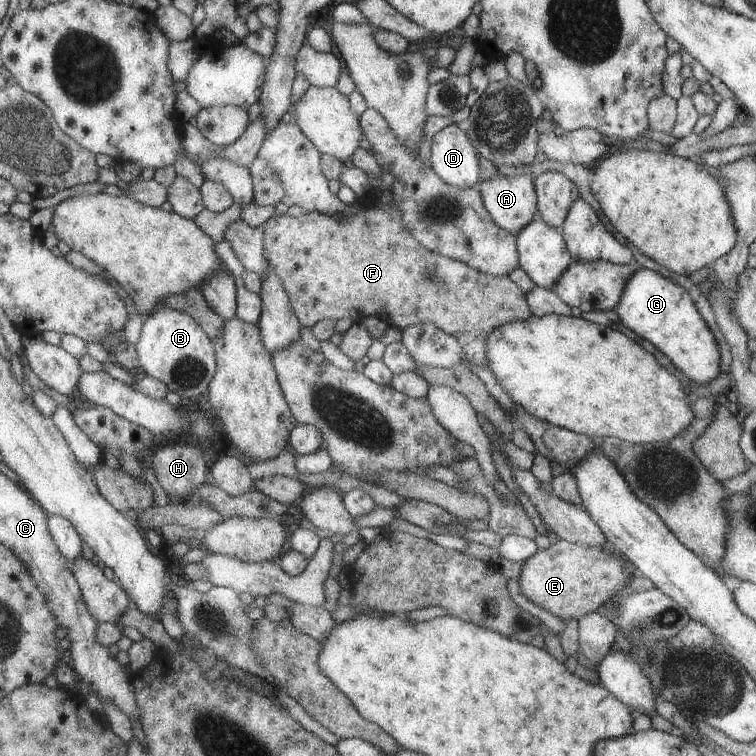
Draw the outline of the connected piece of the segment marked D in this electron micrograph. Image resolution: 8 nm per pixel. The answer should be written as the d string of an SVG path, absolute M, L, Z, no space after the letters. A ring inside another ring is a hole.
M455 123L438 130L430 138L429 164L449 186L474 188L479 180L479 162L471 139Z

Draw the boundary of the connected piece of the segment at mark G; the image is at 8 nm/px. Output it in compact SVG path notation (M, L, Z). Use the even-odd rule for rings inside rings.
M638 266L625 282L614 312L623 326L653 344L691 383L705 386L720 372L719 352L711 330L693 303L683 287Z

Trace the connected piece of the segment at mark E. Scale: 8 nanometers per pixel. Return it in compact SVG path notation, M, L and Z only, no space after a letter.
M557 539L545 549L537 549L533 556L529 556L523 562L523 568L517 578L517 591L521 593L531 603L551 612L561 620L578 619L587 613L598 611L615 592L623 586L628 586L631 577L625 570L625 562L611 552L605 552L601 548L589 548L577 543L568 543Z

